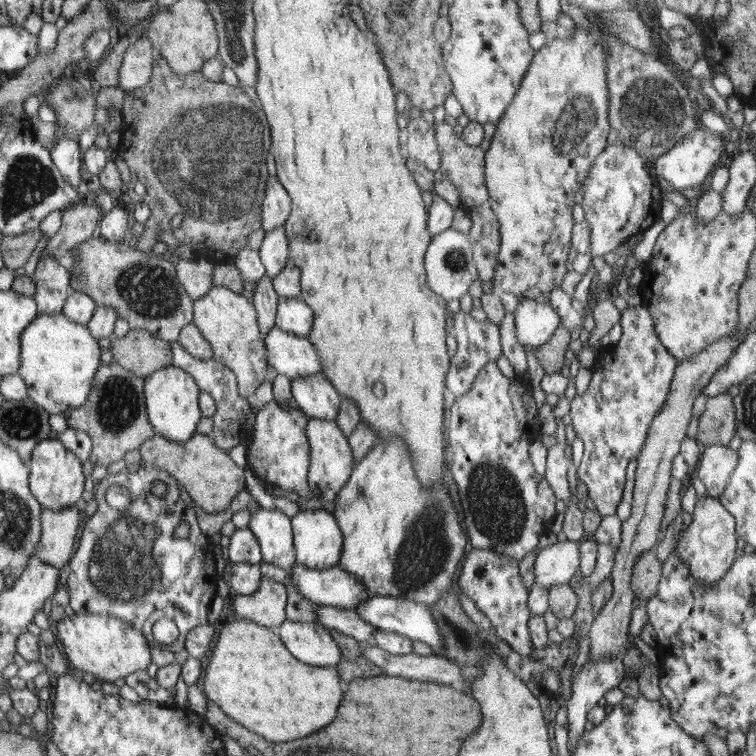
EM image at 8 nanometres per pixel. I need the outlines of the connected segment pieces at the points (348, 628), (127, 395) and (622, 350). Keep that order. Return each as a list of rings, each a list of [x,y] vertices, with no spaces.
[[[316,605],[317,622],[326,629],[334,629],[356,641],[371,642],[377,631],[374,626],[361,619],[356,610],[341,609],[336,606]]]
[[[119,363],[104,364],[93,380],[93,388],[86,402],[64,412],[69,427],[83,430],[91,438],[93,447],[89,460],[93,465],[107,467],[112,462],[121,461],[126,452],[139,449],[156,434],[144,406],[145,392],[142,392],[142,386],[145,386],[142,377],[132,374]]]
[[[630,305],[621,312],[620,324],[622,336],[617,344],[610,346],[612,347],[610,360],[608,358],[602,360],[601,356],[596,357],[588,388],[571,400],[569,410],[574,430],[584,445],[582,461],[577,468],[577,480],[586,484],[588,496],[592,498],[592,502],[602,516],[617,514],[624,492],[628,462],[631,458],[637,459],[642,447],[645,446],[649,427],[652,426],[657,412],[664,408],[665,400],[672,392],[673,378],[677,374],[678,360],[662,344],[648,308]]]

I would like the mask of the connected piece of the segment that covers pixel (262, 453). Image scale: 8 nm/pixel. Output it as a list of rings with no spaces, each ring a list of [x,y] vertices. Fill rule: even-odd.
[[[272,399],[268,403],[257,405],[250,440],[246,443],[246,465],[265,485],[292,490],[300,497],[309,498],[312,493],[309,482],[306,482],[306,472],[309,472],[308,465],[312,462],[312,446],[305,432],[306,414],[303,414],[302,424],[298,424],[298,420],[294,424],[288,420],[288,412],[284,412],[278,403]]]

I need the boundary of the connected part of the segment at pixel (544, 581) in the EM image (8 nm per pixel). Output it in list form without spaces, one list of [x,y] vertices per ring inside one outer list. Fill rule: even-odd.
[[[557,541],[537,553],[534,560],[535,584],[546,588],[568,584],[580,574],[580,567],[580,542]]]

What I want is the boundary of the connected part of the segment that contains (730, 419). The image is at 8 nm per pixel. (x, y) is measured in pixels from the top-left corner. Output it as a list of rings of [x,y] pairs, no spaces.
[[[722,393],[706,398],[706,409],[699,418],[696,439],[704,446],[728,445],[736,430],[736,415],[733,398]]]

